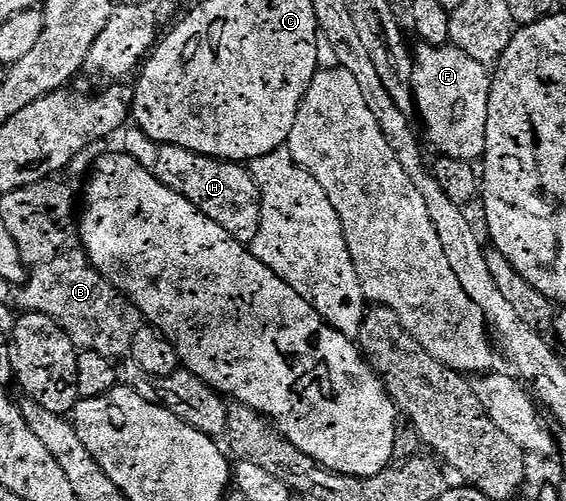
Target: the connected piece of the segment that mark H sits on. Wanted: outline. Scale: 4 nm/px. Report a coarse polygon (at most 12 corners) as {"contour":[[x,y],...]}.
{"contour":[[157,146],[150,172],[233,239],[263,198],[244,164]]}

